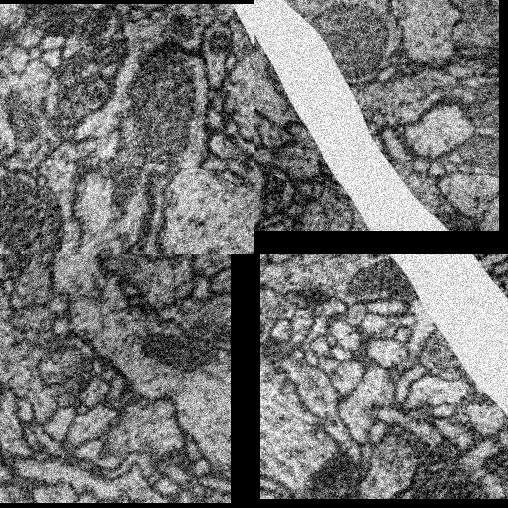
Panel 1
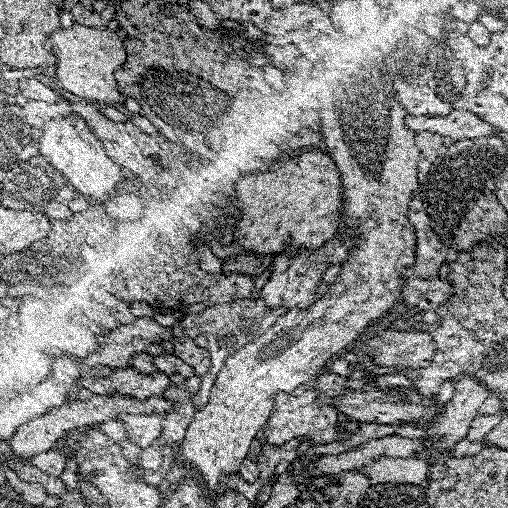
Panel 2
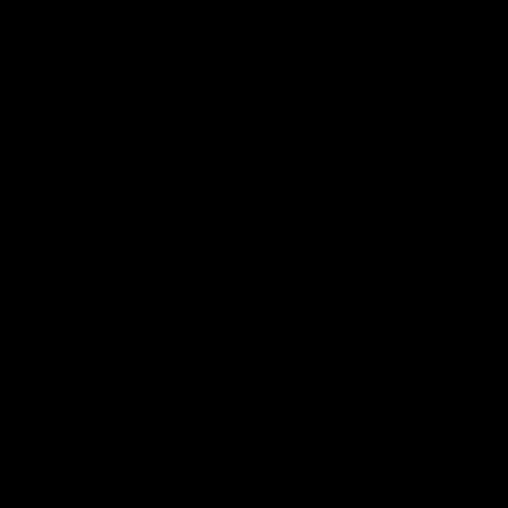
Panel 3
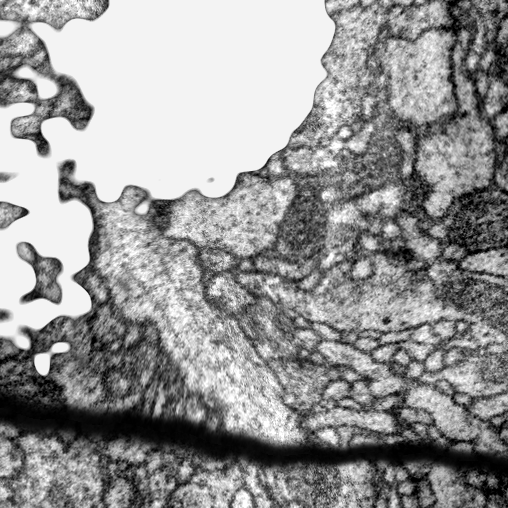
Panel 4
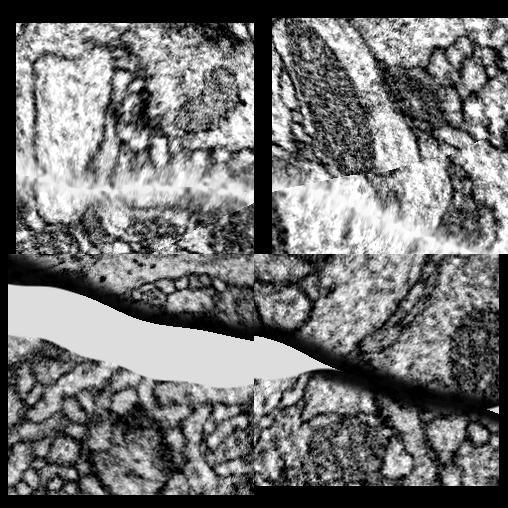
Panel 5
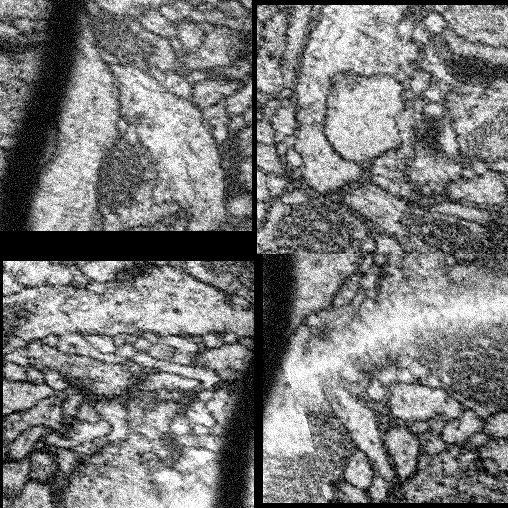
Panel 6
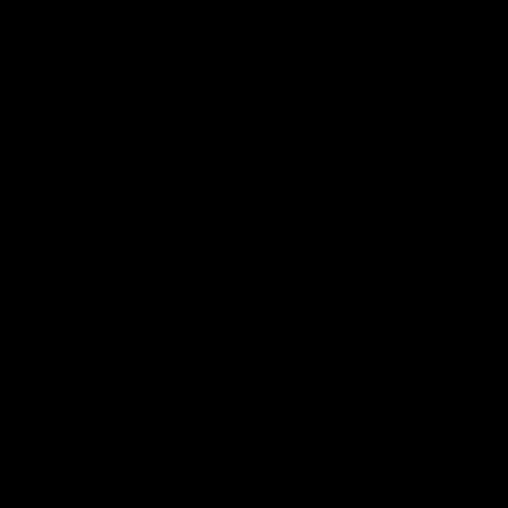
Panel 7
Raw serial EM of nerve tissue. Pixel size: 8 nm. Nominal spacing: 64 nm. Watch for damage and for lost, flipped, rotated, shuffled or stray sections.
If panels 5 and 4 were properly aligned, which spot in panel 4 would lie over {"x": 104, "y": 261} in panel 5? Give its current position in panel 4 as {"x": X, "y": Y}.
{"x": 433, "y": 283}

